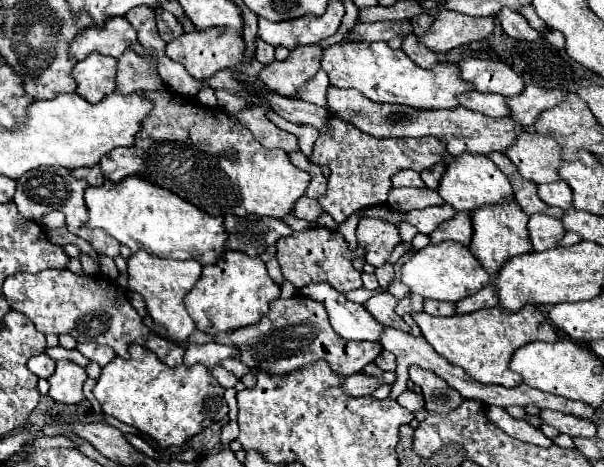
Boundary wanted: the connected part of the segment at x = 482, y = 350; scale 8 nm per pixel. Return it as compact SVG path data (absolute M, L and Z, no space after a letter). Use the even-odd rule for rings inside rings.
M526 304L520 312L504 312L498 306L478 310L464 316L428 316L426 312L412 314L416 324L422 330L426 342L450 364L460 366L472 380L482 384L500 384L506 388L516 388L522 384L522 378L508 368L512 354L530 342L544 340L544 342L558 342L558 334L554 332L552 324L530 304Z

